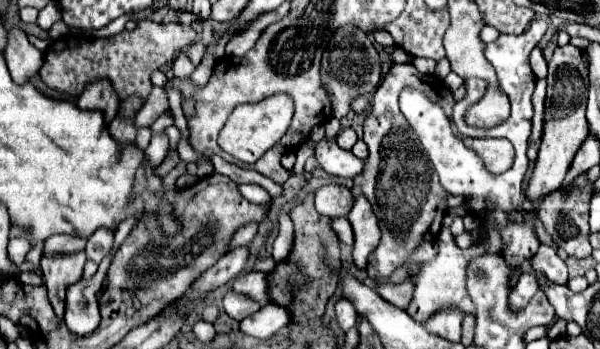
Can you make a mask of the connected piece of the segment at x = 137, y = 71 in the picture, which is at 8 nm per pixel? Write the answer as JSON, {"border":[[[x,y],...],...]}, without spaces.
{"border":[[[140,20],[132,32],[124,30],[110,38],[94,38],[80,34],[78,38],[74,38],[74,34],[66,34],[48,46],[40,78],[48,88],[70,96],[80,96],[88,82],[106,78],[110,80],[120,104],[132,96],[140,98],[144,104],[152,90],[150,74],[162,68],[164,64],[170,64],[178,52],[186,50],[194,42],[196,32],[192,30],[192,26],[178,22],[158,24],[152,20]]]}

